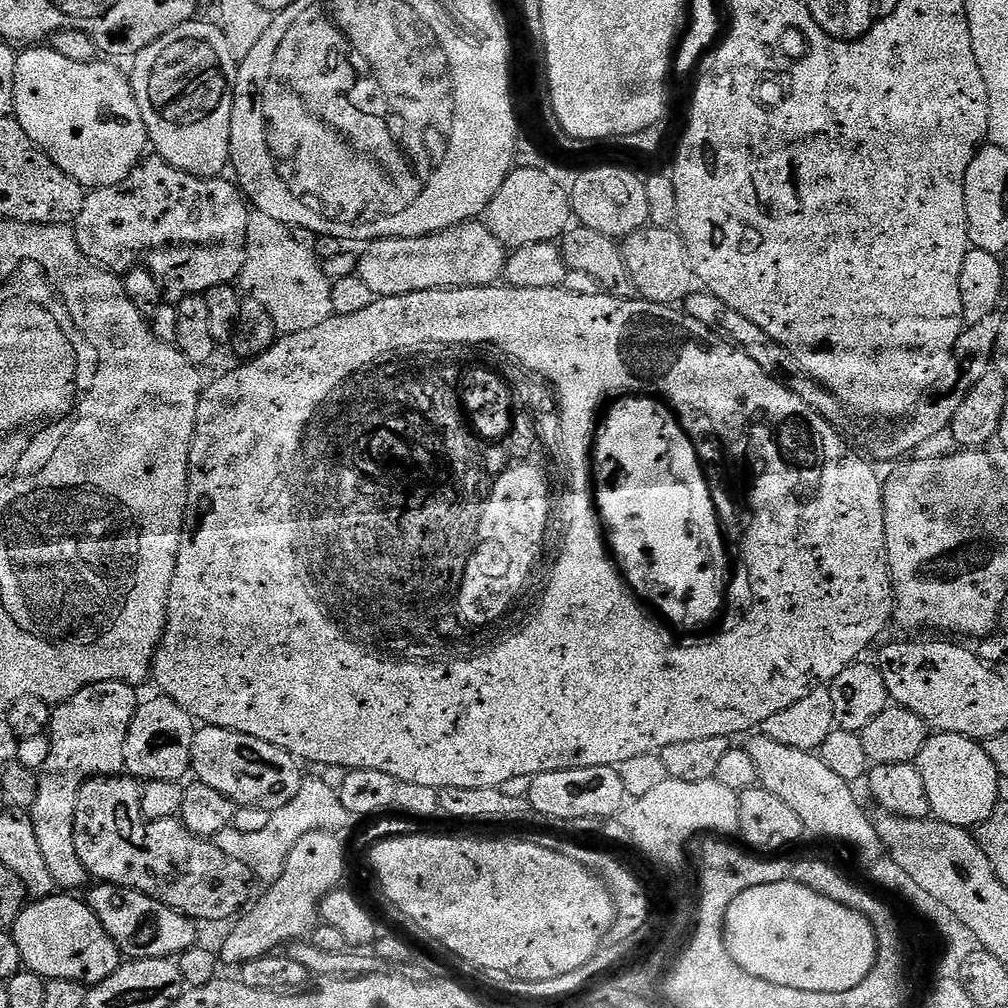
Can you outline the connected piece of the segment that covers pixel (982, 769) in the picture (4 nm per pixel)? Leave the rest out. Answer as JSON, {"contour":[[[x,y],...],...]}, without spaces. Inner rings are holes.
{"contour":[[[936,732],[929,735],[914,763],[926,786],[931,815],[943,824],[976,830],[996,813],[996,805],[1002,800],[1002,777],[994,762],[990,762],[990,754],[986,754],[981,741],[971,740],[962,734]]]}

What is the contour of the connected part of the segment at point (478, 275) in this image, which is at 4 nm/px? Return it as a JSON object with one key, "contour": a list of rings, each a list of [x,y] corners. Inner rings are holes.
{"contour":[[[484,222],[456,224],[433,236],[374,240],[365,248],[358,256],[358,275],[377,298],[439,288],[491,288],[503,277],[506,259],[504,244]]]}

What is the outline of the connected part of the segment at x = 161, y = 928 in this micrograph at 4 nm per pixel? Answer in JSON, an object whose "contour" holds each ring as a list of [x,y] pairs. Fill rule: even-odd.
{"contour":[[[96,882],[87,889],[87,892],[88,908],[96,915],[98,922],[102,922],[106,934],[110,934],[110,938],[128,960],[176,958],[180,953],[197,947],[197,921],[191,920],[184,913],[176,912],[157,900],[151,900],[141,892],[119,888],[117,884]]]}

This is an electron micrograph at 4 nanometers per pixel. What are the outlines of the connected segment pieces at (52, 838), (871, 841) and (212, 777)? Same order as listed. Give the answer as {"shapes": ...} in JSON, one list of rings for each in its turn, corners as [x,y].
{"shapes":[[[[98,682],[88,684],[74,693],[70,699],[61,700],[51,709],[49,757],[38,772],[38,802],[34,802],[30,811],[34,822],[34,834],[38,837],[38,846],[42,849],[42,858],[46,858],[46,866],[50,869],[56,888],[65,893],[75,893],[75,888],[83,889],[90,880],[86,866],[74,846],[74,810],[78,794],[87,780],[92,780],[96,776],[114,776],[124,772],[126,734],[130,730],[130,722],[138,707],[136,692],[137,689],[126,682]]],[[[762,734],[753,735],[752,738],[752,741],[747,741],[746,747],[750,758],[754,758],[754,766],[758,766],[760,771],[760,784],[770,794],[786,802],[786,806],[794,810],[809,833],[812,831],[814,835],[825,836],[828,840],[841,840],[857,848],[868,862],[881,857],[882,845],[873,817],[864,813],[863,806],[852,793],[853,785],[849,781],[838,778],[838,774],[834,774],[834,770],[830,770],[830,766],[826,766],[816,752],[794,750]]],[[[200,726],[196,729],[194,746],[192,747],[192,772],[199,783],[210,786],[210,790],[218,790],[226,798],[230,798],[239,807],[258,806],[275,810],[286,806],[294,794],[298,794],[302,773],[301,765],[295,756],[278,746],[270,746],[270,742],[262,742],[262,738],[254,738],[245,732],[226,730],[218,726]]]]}

